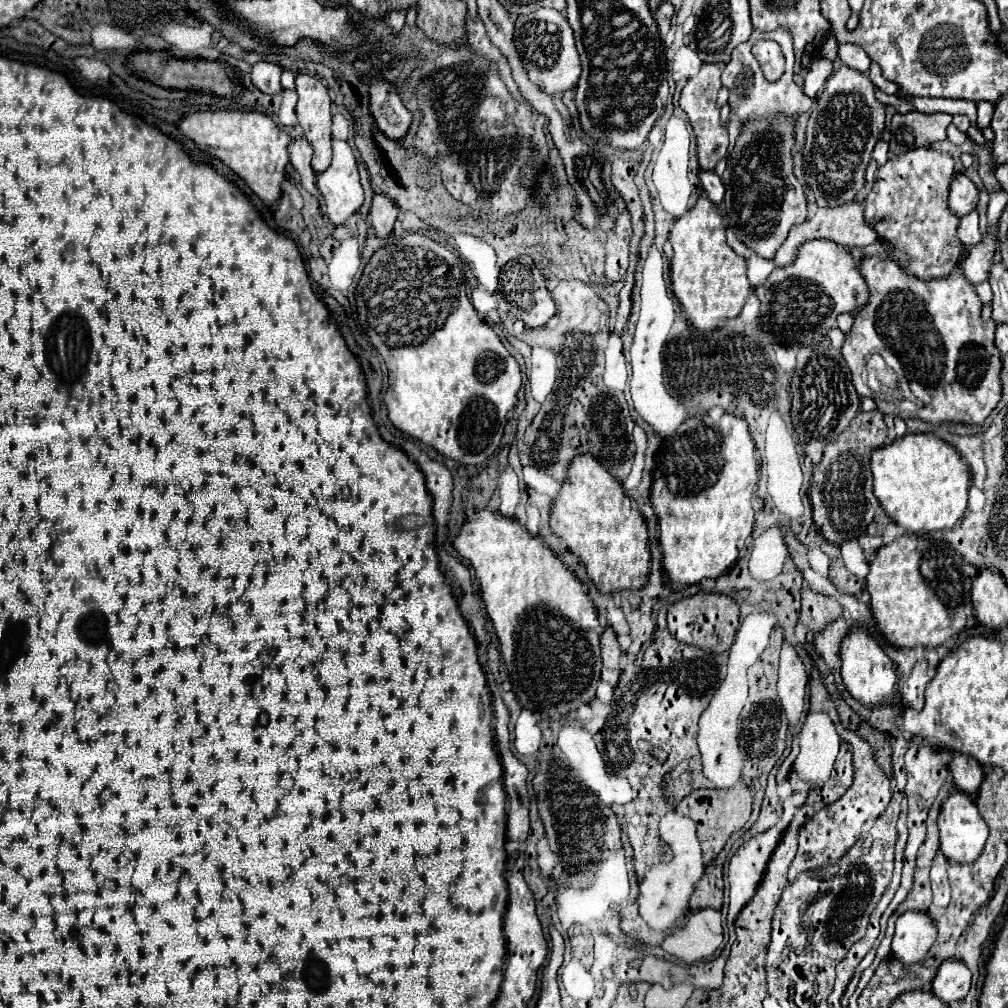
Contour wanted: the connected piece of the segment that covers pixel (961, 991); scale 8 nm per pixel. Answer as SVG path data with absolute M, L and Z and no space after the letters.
M958 960L942 962L932 982L934 996L938 996L944 1004L952 1004L964 1000L968 990L970 990L970 970L964 966L964 962Z

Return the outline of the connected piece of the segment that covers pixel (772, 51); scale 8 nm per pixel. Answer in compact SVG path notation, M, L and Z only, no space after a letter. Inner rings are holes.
M770 40L758 41L752 47L752 54L758 60L764 76L768 80L778 80L782 76L782 68L784 68L784 58L782 58L782 50L780 46Z

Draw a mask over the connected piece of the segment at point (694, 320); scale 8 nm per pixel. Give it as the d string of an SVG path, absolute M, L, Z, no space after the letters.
M706 194L698 198L694 208L674 222L670 244L674 250L670 262L672 292L678 298L686 320L700 332L714 332L722 328L726 320L738 316L752 292L746 278L746 260L726 244L724 222Z

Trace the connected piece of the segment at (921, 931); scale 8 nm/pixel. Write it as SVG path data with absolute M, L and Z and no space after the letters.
M916 910L904 912L904 916L900 916L896 922L896 934L892 938L892 958L904 966L912 966L916 962L922 962L924 956L928 954L930 946L934 944L934 940L936 940L936 926L928 918L928 914L916 912Z

